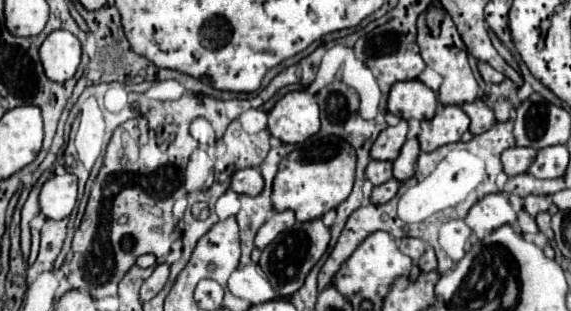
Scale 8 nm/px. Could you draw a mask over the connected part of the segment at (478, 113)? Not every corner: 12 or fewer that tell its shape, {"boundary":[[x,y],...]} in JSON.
{"boundary":[[463,103],[473,135],[495,125],[495,115],[487,105]]}

